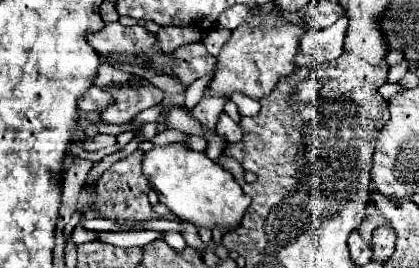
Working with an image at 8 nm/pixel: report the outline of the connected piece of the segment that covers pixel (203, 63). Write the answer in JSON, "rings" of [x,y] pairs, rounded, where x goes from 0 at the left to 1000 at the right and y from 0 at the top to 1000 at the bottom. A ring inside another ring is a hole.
{"rings":[[[289,82],[274,90],[255,90],[241,119],[212,134],[212,164],[227,179],[227,194],[236,201],[241,231],[255,246],[270,239],[313,239],[313,246],[337,246],[346,261],[365,261],[370,276],[399,276],[399,284],[418,284],[437,321],[451,321],[456,306],[465,306],[470,291],[508,269],[513,254],[513,209],[504,209],[489,187],[484,157],[461,157],[461,164],[437,164],[422,187],[413,187],[408,201],[384,194],[375,127],[360,127],[346,97],[294,97]]]}

